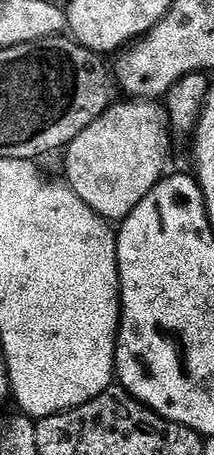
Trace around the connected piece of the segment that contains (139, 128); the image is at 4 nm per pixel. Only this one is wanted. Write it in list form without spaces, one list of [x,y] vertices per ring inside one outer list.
[[[124,99],[121,105],[119,105],[119,103],[109,105],[108,110],[104,112],[103,115],[98,119],[94,119],[94,123],[90,123],[90,127],[86,127],[86,131],[82,131],[82,135],[78,135],[78,139],[74,139],[68,144],[67,150],[63,154],[63,157],[65,156],[64,169],[68,172],[66,184],[78,195],[78,199],[82,199],[82,203],[86,203],[99,215],[99,217],[103,217],[104,220],[109,223],[119,223],[123,221],[125,217],[130,216],[134,211],[134,207],[138,207],[138,203],[142,203],[142,199],[146,199],[146,195],[150,195],[152,188],[154,188],[154,186],[161,181],[161,178],[165,176],[165,145],[168,141],[168,133],[170,134],[170,118],[161,106],[159,109],[156,105],[159,104],[152,99]]]

